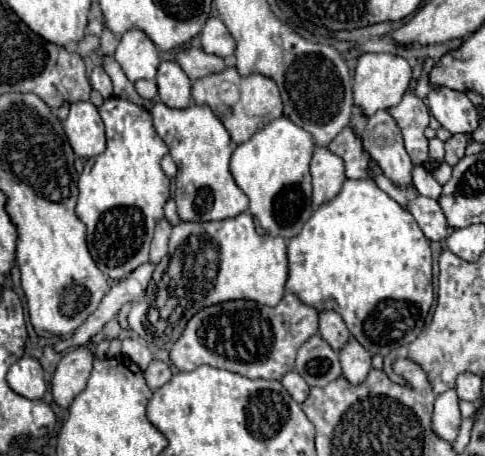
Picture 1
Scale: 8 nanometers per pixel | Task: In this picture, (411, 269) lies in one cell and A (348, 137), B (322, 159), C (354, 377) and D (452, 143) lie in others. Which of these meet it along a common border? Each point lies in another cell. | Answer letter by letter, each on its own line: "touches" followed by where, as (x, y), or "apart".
A: touches (358, 178)
B: touches (332, 197)
C: touches (362, 345)
D: apart

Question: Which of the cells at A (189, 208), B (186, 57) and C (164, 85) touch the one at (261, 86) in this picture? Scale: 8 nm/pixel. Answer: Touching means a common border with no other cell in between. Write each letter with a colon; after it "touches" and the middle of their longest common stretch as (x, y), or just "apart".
A: touches (218, 118)
B: touches (210, 73)
C: touches (190, 91)

